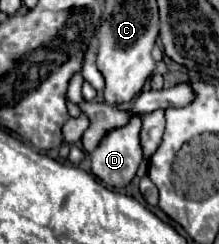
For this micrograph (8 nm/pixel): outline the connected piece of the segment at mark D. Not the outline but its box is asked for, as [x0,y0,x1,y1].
[89,116,143,188]

